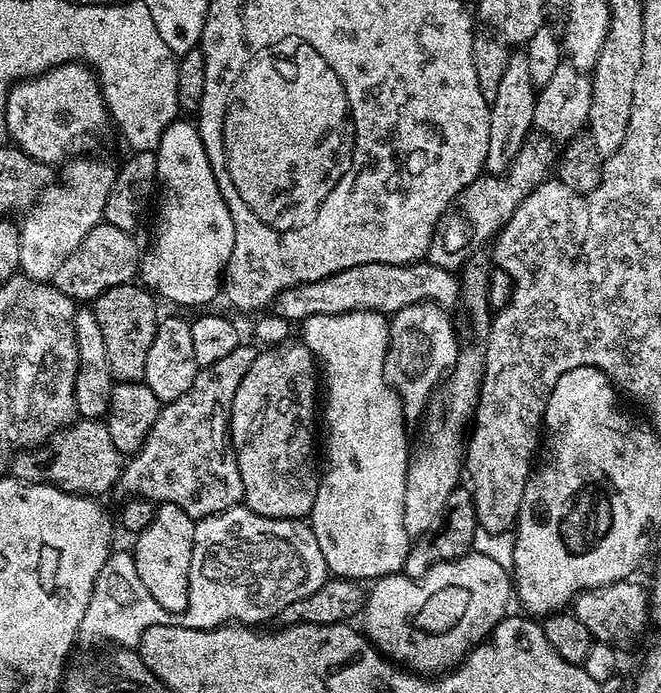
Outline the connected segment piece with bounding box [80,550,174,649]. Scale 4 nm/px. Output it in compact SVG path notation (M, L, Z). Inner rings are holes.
M113 550L109 552L106 562L102 562L102 570L98 570L80 631L85 637L88 635L96 640L109 640L112 646L135 649L146 629L158 624L171 624L173 620L173 613L158 606L158 602L154 602L154 594L142 586L132 567L131 555L127 551Z

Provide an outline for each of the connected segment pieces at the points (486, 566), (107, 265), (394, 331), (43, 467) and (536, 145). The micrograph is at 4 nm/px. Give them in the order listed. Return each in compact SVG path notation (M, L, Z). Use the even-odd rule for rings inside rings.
M472 550L457 560L442 561L440 564L433 565L431 570L421 580L411 580L410 577L403 574L381 576L379 580L371 585L372 592L370 588L364 601L364 609L362 611L364 625L362 625L362 631L389 660L397 665L403 666L405 669L417 674L443 674L455 668L472 651L475 645L483 644L491 636L493 630L499 626L500 621L509 615L510 608L508 608L508 603L513 603L514 600L514 580L510 575L509 569L505 565L504 568L494 557L483 556L478 550Z
M101 222L91 228L90 233L79 243L71 254L58 266L51 278L55 287L77 302L92 302L106 289L131 283L137 275L140 261L133 235L118 230L113 224Z
M417 302L395 312L391 321L388 331L388 353L384 359L384 379L404 405L405 417L412 418L423 414L432 391L434 396L442 381L455 368L456 360L461 354L461 345L456 345L456 332L452 329L452 320L444 312L447 311L435 302Z
M87 418L77 419L62 428L54 435L49 436L47 441L29 451L24 460L24 465L18 473L19 479L24 482L35 482L38 484L53 484L64 492L72 492L76 496L91 496L93 498L103 497L103 492L108 492L119 485L120 474L124 471L125 457L118 446L114 444L110 436L110 430L103 419L90 420Z
M529 138L522 146L511 167L503 174L481 174L458 195L456 202L444 213L428 247L426 260L434 266L449 270L463 269L477 255L484 243L491 241L507 224L508 219L530 193L545 184L558 164L558 150L546 138Z

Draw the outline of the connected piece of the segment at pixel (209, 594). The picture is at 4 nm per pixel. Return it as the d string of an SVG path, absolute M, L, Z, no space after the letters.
M237 506L230 509L230 514L219 512L216 516L207 516L205 520L196 521L194 530L194 550L190 558L190 574L188 575L188 605L186 610L179 613L178 623L182 628L218 628L225 624L237 623L249 626L260 626L263 620L275 621L276 616L286 606L290 606L292 598L286 594L292 594L300 588L302 582L302 570L298 568L298 562L302 560L298 550L288 542L290 560L256 560L252 554L256 552L254 544L260 540L258 534L264 534L262 524L254 524L252 528L252 511L246 506Z

